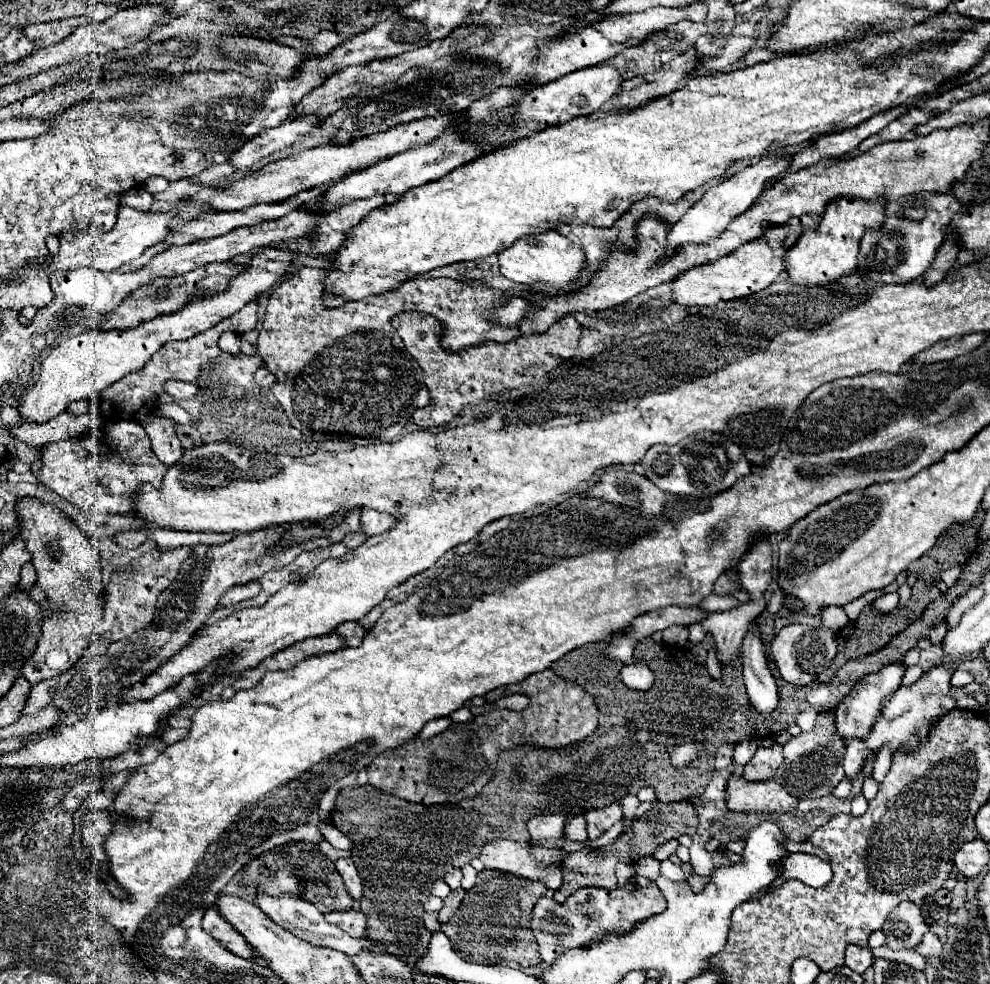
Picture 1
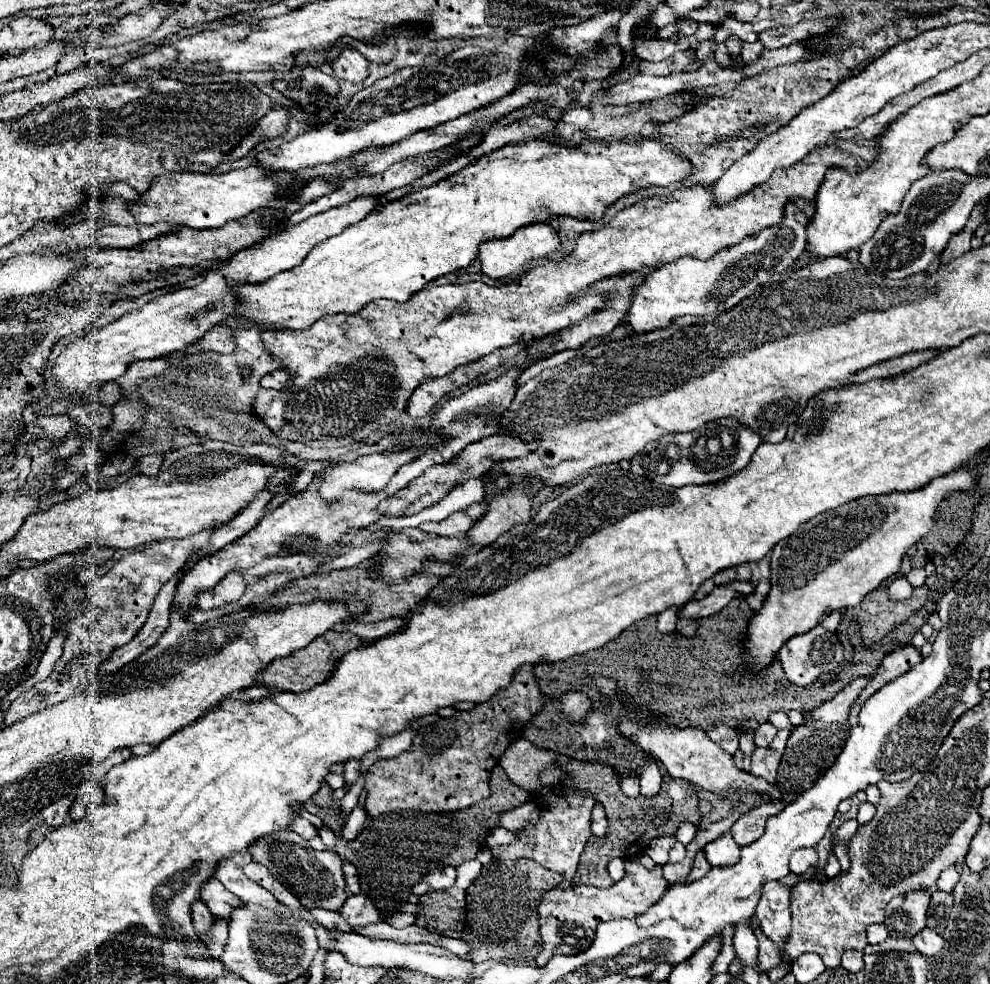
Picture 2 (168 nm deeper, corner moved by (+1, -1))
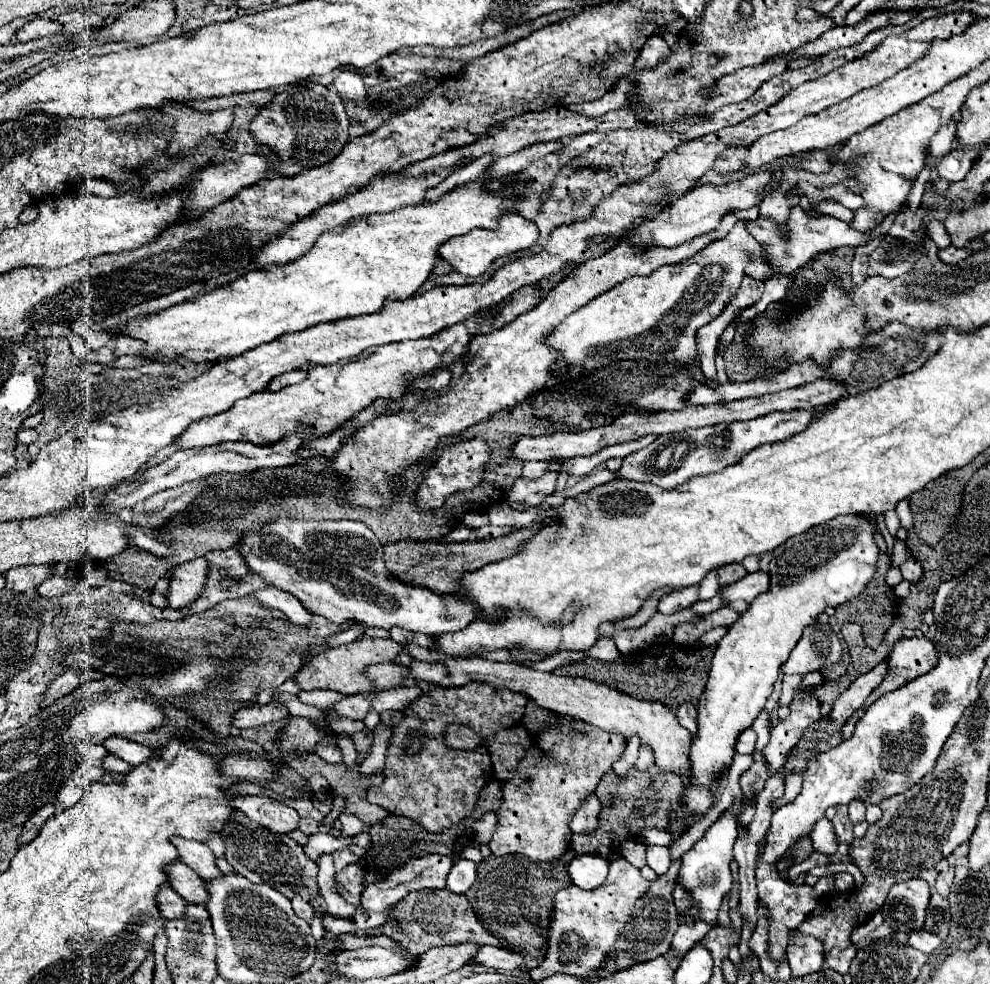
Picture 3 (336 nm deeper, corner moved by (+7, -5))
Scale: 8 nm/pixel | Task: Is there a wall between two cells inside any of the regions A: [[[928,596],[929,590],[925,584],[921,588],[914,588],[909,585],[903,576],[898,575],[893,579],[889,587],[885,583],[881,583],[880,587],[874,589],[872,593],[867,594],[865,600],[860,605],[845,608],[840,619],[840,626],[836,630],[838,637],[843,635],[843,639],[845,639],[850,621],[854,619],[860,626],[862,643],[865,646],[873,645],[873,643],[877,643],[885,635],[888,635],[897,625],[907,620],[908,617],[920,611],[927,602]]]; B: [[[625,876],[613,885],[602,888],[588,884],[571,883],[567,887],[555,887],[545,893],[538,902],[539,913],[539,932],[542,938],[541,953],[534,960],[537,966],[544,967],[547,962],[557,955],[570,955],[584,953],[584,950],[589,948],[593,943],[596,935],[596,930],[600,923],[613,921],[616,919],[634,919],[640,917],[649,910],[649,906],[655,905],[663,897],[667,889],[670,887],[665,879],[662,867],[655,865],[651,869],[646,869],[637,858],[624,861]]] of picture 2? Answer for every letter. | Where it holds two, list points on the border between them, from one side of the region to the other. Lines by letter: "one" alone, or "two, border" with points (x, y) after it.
A: two, border (888, 587), (887, 593), (893, 600), (904, 600), (911, 594), (913, 587)
B: one

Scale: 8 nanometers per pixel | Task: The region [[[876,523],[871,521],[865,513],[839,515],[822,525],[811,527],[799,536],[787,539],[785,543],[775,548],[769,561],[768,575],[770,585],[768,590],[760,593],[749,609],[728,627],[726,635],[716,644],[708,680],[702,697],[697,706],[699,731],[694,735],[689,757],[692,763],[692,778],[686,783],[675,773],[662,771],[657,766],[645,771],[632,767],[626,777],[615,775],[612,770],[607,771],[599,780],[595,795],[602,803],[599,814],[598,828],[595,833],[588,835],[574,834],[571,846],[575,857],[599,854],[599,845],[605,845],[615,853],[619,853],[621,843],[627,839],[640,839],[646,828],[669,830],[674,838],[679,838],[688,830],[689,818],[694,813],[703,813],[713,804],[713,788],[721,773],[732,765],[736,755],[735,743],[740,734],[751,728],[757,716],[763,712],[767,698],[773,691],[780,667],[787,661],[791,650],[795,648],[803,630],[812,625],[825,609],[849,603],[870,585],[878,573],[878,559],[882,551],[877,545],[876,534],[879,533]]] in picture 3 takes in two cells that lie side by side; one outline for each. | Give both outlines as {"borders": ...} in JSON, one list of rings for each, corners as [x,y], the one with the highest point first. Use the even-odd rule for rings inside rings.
{"borders":[[[[865,513],[839,515],[822,525],[811,527],[799,536],[787,539],[772,551],[768,566],[768,590],[755,597],[749,609],[741,614],[732,627],[728,627],[726,635],[716,644],[706,687],[696,708],[699,731],[694,735],[689,753],[693,775],[685,788],[683,807],[680,811],[670,813],[668,830],[674,838],[677,839],[687,832],[690,816],[706,812],[712,807],[714,784],[721,773],[732,765],[736,755],[736,740],[745,729],[751,728],[757,716],[763,712],[765,702],[777,681],[780,667],[799,642],[803,630],[817,622],[823,612],[826,612],[825,609],[835,609],[855,600],[867,585],[870,585],[870,581],[874,580],[878,573],[878,559],[882,556],[876,541],[876,534],[879,533],[877,528],[876,523]]],[[[657,766],[645,771],[632,767],[626,777],[607,771],[599,780],[595,795],[602,803],[598,828],[588,835],[574,834],[571,846],[575,857],[599,854],[599,845],[605,845],[615,853],[619,853],[621,843],[627,839],[640,839],[646,828],[668,830],[670,813],[680,811],[683,807],[684,793],[687,783],[675,773],[662,771]]]]}

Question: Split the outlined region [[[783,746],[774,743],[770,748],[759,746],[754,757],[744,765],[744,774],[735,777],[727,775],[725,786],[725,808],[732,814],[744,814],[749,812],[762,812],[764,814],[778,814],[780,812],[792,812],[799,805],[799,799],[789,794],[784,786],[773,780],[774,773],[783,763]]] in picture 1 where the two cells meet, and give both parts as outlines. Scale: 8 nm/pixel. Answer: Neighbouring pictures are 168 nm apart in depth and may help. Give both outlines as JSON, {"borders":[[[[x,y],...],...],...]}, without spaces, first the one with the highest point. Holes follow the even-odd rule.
{"borders":[[[[774,743],[770,748],[759,746],[754,757],[744,765],[742,776],[753,782],[771,780],[783,761],[782,745]]],[[[727,775],[725,808],[732,814],[778,814],[792,812],[798,805],[799,799],[773,779],[753,782],[742,775]]]]}

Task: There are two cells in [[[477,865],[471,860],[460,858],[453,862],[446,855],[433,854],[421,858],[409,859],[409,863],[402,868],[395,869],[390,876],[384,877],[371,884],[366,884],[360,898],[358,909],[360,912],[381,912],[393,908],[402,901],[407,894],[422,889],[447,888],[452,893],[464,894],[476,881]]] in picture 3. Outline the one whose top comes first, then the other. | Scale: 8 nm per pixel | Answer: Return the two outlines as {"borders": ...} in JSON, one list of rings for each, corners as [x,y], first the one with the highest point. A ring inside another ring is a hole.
{"borders":[[[[433,854],[421,858],[409,859],[409,863],[402,868],[395,869],[390,876],[384,877],[371,884],[366,884],[360,898],[358,909],[360,912],[381,912],[393,908],[395,904],[402,901],[407,894],[422,889],[446,888],[447,875],[454,862],[446,855]]],[[[460,858],[451,866],[447,875],[446,888],[452,893],[464,894],[476,881],[477,865],[471,860]]]]}

